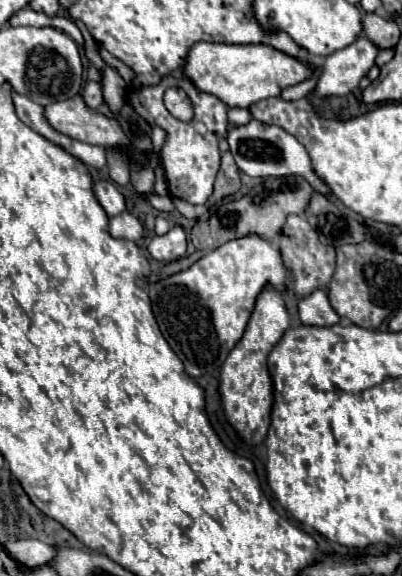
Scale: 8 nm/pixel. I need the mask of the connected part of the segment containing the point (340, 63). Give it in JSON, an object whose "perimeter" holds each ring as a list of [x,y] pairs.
{"perimeter":[[[362,35],[356,39],[356,43],[332,53],[324,61],[324,71],[318,79],[316,93],[320,97],[326,95],[346,95],[354,91],[362,77],[368,75],[368,71],[376,63],[376,55],[380,49]]]}

